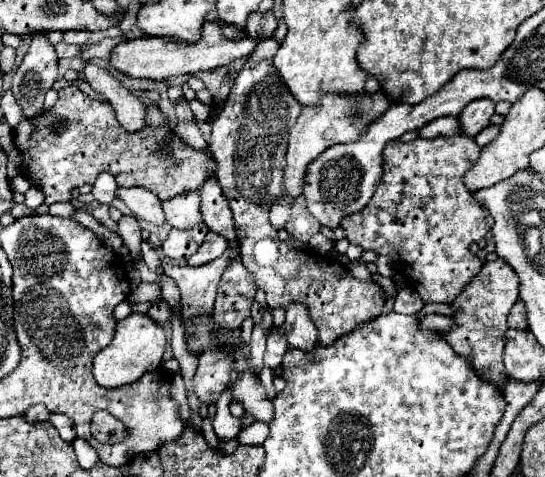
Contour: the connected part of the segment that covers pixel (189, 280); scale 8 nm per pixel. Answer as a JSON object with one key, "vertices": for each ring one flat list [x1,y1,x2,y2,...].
{"vertices":[[229,251,203,267,179,267,161,263,161,271,171,277,181,291,181,313,187,321,187,335,193,335,193,319,197,315,211,315,219,279,229,265]]}

